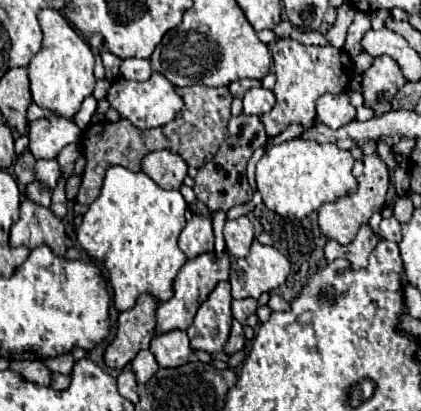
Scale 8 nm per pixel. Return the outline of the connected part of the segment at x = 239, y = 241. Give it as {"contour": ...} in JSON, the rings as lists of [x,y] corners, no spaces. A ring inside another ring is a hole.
{"contour":[[[240,216],[236,220],[228,220],[224,224],[224,240],[226,248],[234,258],[248,256],[250,244],[254,240],[254,228],[252,222],[246,216]]]}

